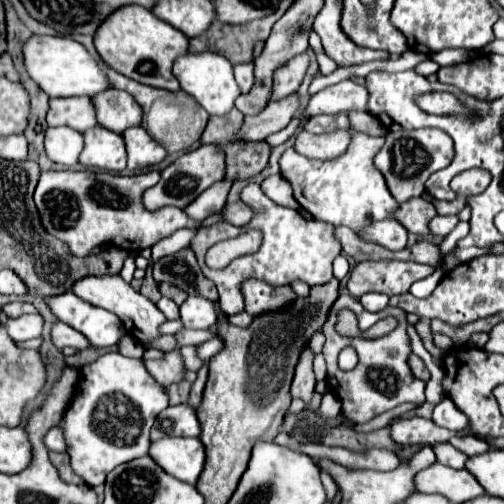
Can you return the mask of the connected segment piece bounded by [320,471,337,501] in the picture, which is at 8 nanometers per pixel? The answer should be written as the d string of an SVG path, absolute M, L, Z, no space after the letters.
M321 471L320 477L326 491L327 501L332 501L336 496L337 486L327 472Z

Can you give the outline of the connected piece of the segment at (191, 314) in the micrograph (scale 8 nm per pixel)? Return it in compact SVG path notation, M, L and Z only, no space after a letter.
M187 297L179 309L181 321L189 329L209 329L217 321L215 303L203 297Z

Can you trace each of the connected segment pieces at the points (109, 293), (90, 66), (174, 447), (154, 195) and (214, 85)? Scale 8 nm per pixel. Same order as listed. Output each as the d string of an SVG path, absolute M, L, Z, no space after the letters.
M115 275L115 277L87 277L87 279L75 283L73 293L79 299L83 299L83 301L95 305L95 307L101 307L101 309L107 309L107 311L115 313L123 321L125 331L129 335L133 335L141 345L149 345L151 341L155 341L155 339L161 337L159 329L167 321L167 317L157 309L157 305L153 301L149 301L145 295L137 293L119 275Z
M33 35L25 43L25 67L33 81L49 95L49 97L93 97L111 87L109 77L103 73L99 61L91 57L85 45L77 43L71 37L47 37Z
M163 437L151 445L149 455L167 473L187 483L197 483L205 467L205 445L199 437Z
M201 145L199 149L187 151L185 155L177 157L169 167L161 171L161 179L157 185L149 187L143 193L143 207L147 211L155 211L165 205L173 207L187 207L195 197L199 197L205 189L209 189L213 183L223 179L223 153L215 149L215 145Z
M187 53L175 61L173 73L181 83L181 89L193 95L209 115L219 115L219 117L227 115L235 107L235 99L241 95L241 89L233 75L231 61L217 53L197 53L197 55Z

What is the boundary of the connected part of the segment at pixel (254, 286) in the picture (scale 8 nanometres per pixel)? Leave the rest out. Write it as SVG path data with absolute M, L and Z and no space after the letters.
M255 277L243 281L241 289L245 299L245 311L249 315L265 313L267 309L281 309L283 305L287 305L287 301L291 301L291 297L295 297L291 287L273 287L267 281L259 281Z

